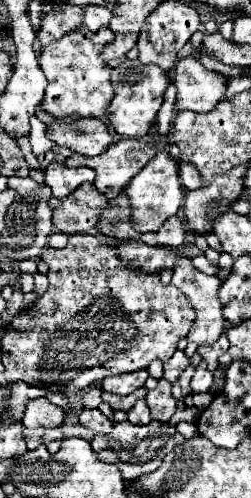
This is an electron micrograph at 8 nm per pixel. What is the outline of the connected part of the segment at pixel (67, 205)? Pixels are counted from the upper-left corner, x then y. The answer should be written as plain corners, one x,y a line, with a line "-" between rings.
81,184
75,192
61,200
53,210
51,222
55,232
61,234
87,234
103,212
107,198
93,188
93,184

